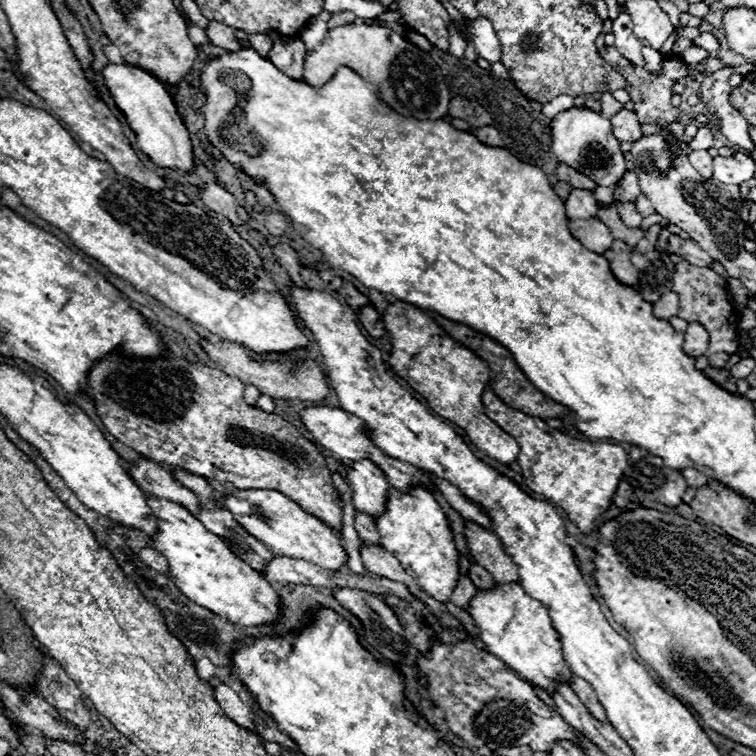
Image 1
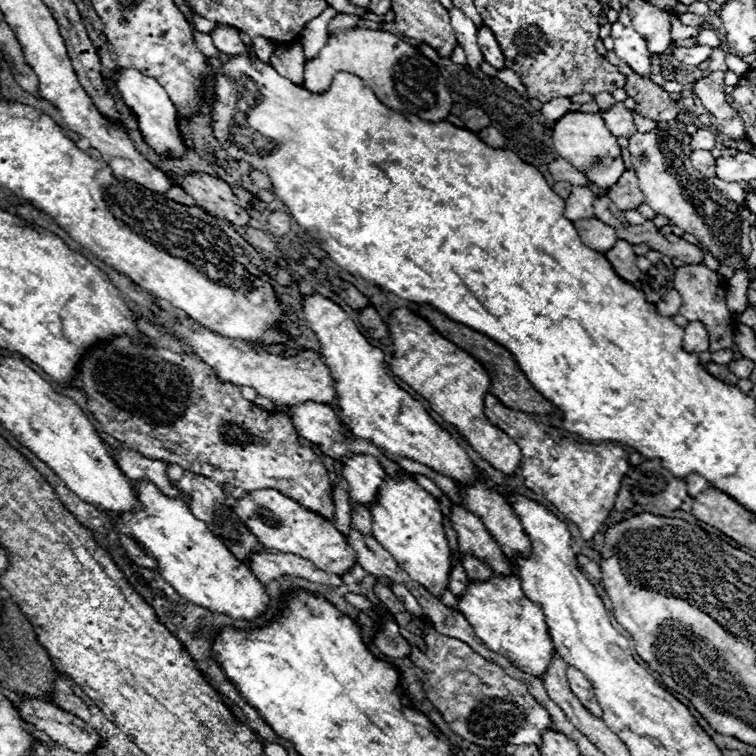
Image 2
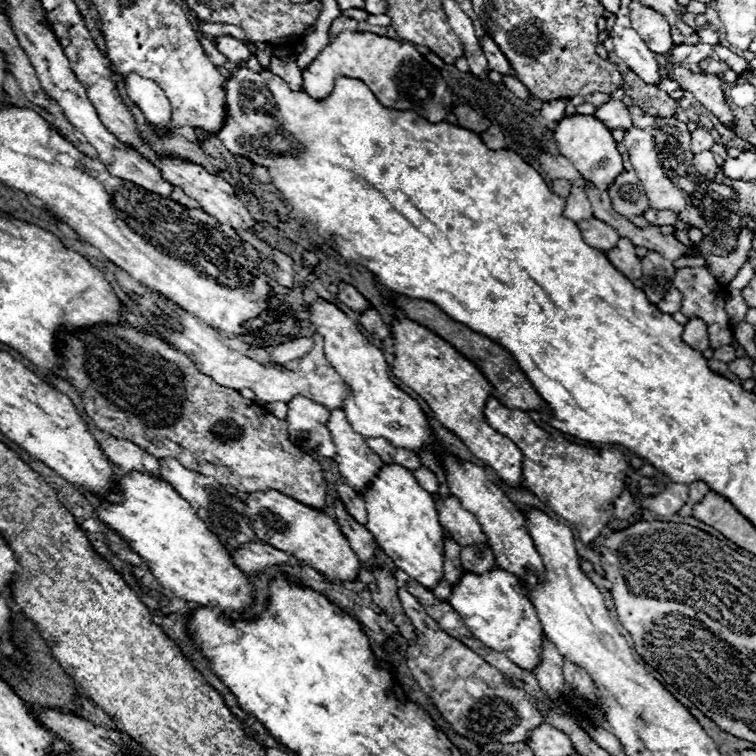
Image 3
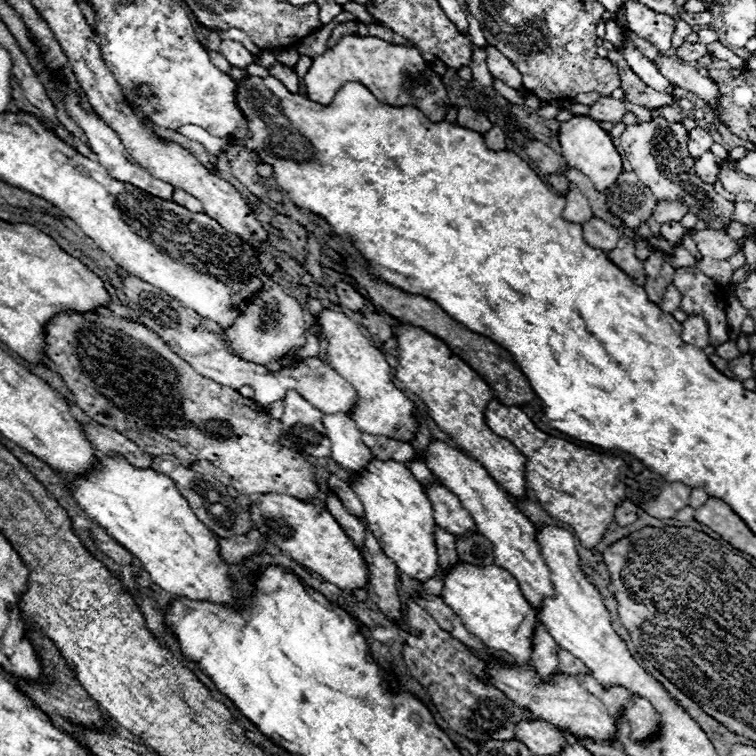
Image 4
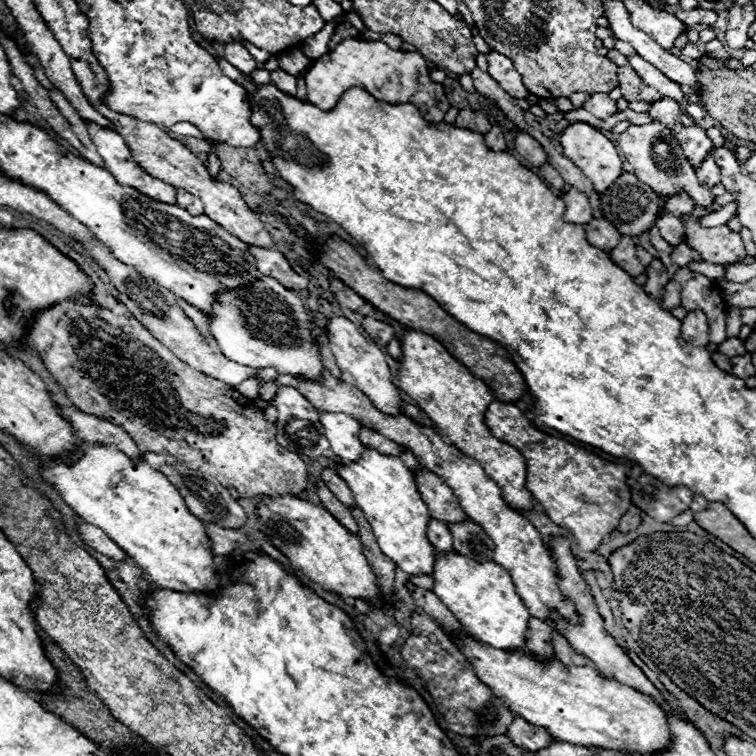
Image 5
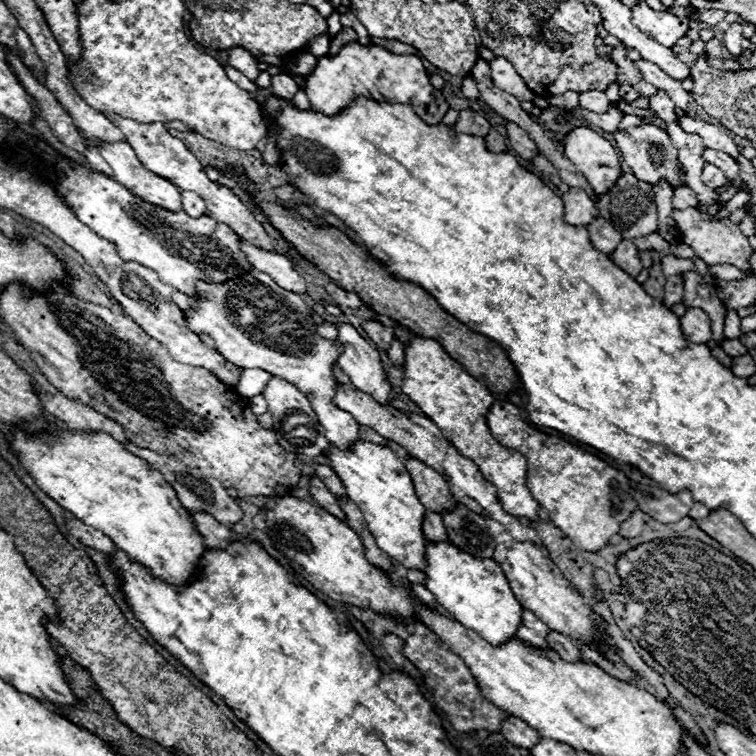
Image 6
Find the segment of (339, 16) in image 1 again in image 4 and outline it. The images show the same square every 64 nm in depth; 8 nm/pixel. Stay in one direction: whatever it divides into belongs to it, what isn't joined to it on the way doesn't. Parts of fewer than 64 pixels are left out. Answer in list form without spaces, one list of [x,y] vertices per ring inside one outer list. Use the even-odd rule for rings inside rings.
[[[340,22],[340,24],[336,24],[330,38],[328,38],[328,46],[334,46],[340,40],[340,36],[344,36],[344,34],[356,34],[356,30],[358,30],[356,22]]]

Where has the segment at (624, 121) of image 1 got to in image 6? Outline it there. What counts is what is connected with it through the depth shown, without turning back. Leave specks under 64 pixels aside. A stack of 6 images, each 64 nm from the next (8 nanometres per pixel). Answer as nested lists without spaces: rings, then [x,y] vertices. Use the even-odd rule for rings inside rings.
[[[600,90],[582,92],[580,94],[580,108],[590,110],[590,112],[596,112],[596,114],[606,114],[608,108],[610,108],[610,100]]]

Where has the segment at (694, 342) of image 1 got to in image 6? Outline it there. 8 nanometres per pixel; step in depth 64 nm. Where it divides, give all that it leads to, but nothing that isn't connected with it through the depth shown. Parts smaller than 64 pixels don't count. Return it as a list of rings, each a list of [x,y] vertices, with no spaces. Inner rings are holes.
[[[690,308],[690,310],[680,318],[680,324],[682,324],[684,338],[686,338],[688,342],[706,344],[706,342],[710,340],[710,320],[708,320],[706,312],[702,312],[700,308]]]

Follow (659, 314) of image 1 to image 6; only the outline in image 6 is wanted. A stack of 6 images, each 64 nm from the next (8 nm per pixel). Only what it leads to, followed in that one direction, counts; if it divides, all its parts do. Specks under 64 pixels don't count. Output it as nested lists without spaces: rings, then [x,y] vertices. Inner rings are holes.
[[[680,276],[666,278],[666,284],[664,284],[664,306],[672,308],[674,304],[682,302],[682,294],[684,294],[682,278]]]

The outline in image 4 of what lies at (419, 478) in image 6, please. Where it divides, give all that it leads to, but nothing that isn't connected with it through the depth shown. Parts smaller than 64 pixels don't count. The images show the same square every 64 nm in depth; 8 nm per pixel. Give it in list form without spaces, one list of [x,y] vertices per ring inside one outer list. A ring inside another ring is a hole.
[[[434,482],[432,486],[428,486],[424,490],[428,492],[428,498],[434,506],[434,520],[440,528],[444,528],[446,532],[450,532],[454,536],[476,532],[476,524],[474,524],[470,512],[466,512],[462,508],[460,500],[448,488]]]

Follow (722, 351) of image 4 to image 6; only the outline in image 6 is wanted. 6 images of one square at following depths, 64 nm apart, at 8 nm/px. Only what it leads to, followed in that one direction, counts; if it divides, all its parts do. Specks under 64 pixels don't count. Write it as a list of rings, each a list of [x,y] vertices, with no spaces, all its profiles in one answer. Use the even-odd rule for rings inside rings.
[[[734,338],[734,340],[722,340],[720,346],[722,346],[722,350],[724,350],[728,356],[742,356],[742,354],[748,352],[746,346],[744,346],[738,338]]]

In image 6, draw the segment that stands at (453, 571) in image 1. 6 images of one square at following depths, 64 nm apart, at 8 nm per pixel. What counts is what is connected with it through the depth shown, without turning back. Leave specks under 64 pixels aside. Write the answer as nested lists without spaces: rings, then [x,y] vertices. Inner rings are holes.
[[[358,440],[354,444],[352,454],[338,452],[338,448],[330,446],[330,468],[344,482],[348,498],[358,504],[368,522],[370,532],[376,536],[376,544],[390,558],[400,562],[404,568],[422,570],[426,564],[426,538],[422,532],[424,520],[424,504],[418,500],[410,472],[406,472],[404,462],[388,448],[382,448],[372,442]]]

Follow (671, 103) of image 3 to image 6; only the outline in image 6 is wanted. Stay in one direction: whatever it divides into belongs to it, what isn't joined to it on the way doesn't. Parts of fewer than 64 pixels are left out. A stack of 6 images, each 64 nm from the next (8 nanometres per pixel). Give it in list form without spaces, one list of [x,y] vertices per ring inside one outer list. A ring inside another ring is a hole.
[[[622,42],[610,52],[610,56],[612,56],[612,62],[618,64],[618,86],[620,86],[622,100],[632,102],[632,100],[650,98],[652,94],[656,94],[656,88],[642,78],[638,68],[634,68],[634,62],[626,56]]]

